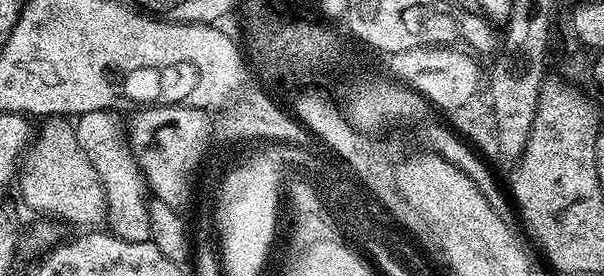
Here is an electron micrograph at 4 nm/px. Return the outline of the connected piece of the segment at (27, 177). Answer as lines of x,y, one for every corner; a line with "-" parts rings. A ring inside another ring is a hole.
52,118
45,122
48,123
43,126
40,132
40,137
38,137
38,135
35,137
35,140
32,144
32,149
30,151
27,151
25,156
23,157
20,173
18,176
18,189
20,188
20,194
25,204
34,210
54,214
72,224
76,224
78,226
86,226
82,228
101,227
98,225
103,225
106,222
107,196
106,194
104,194
104,188
102,182
100,182
99,174
96,172
92,164
89,163
88,156
85,155
84,150
80,148
79,140
74,133
73,125
67,119
64,118

